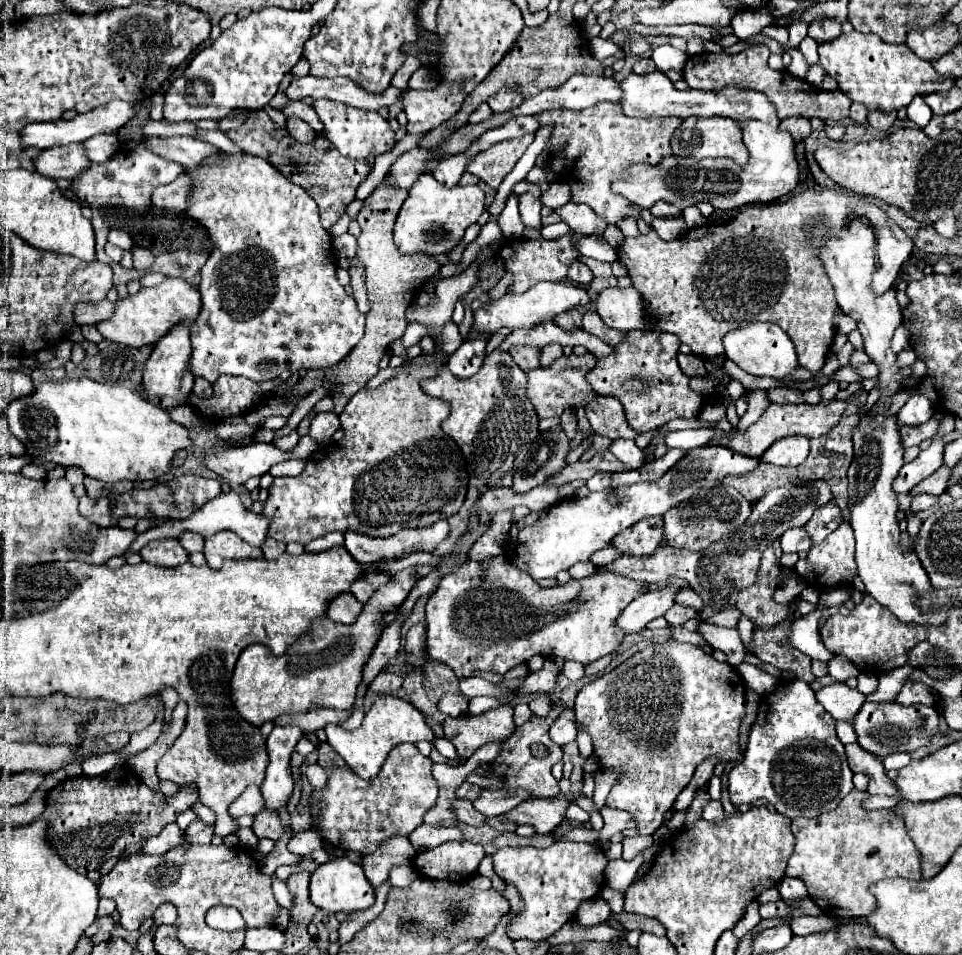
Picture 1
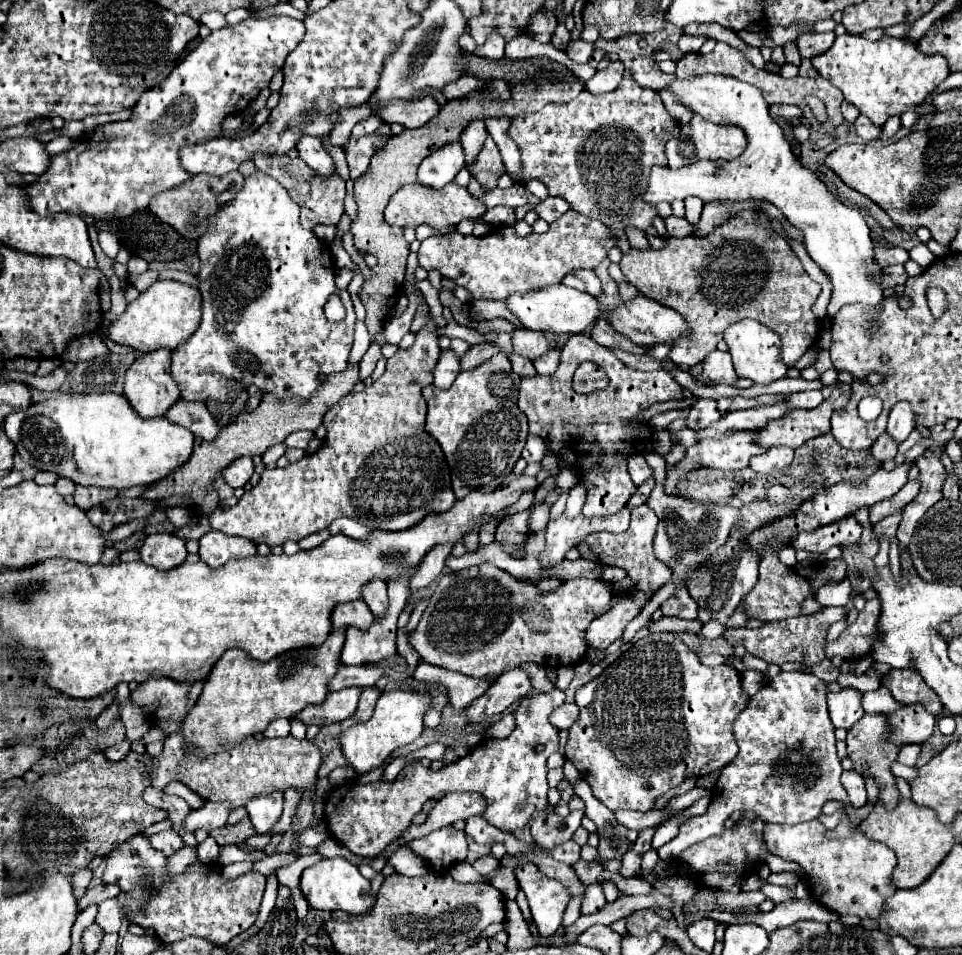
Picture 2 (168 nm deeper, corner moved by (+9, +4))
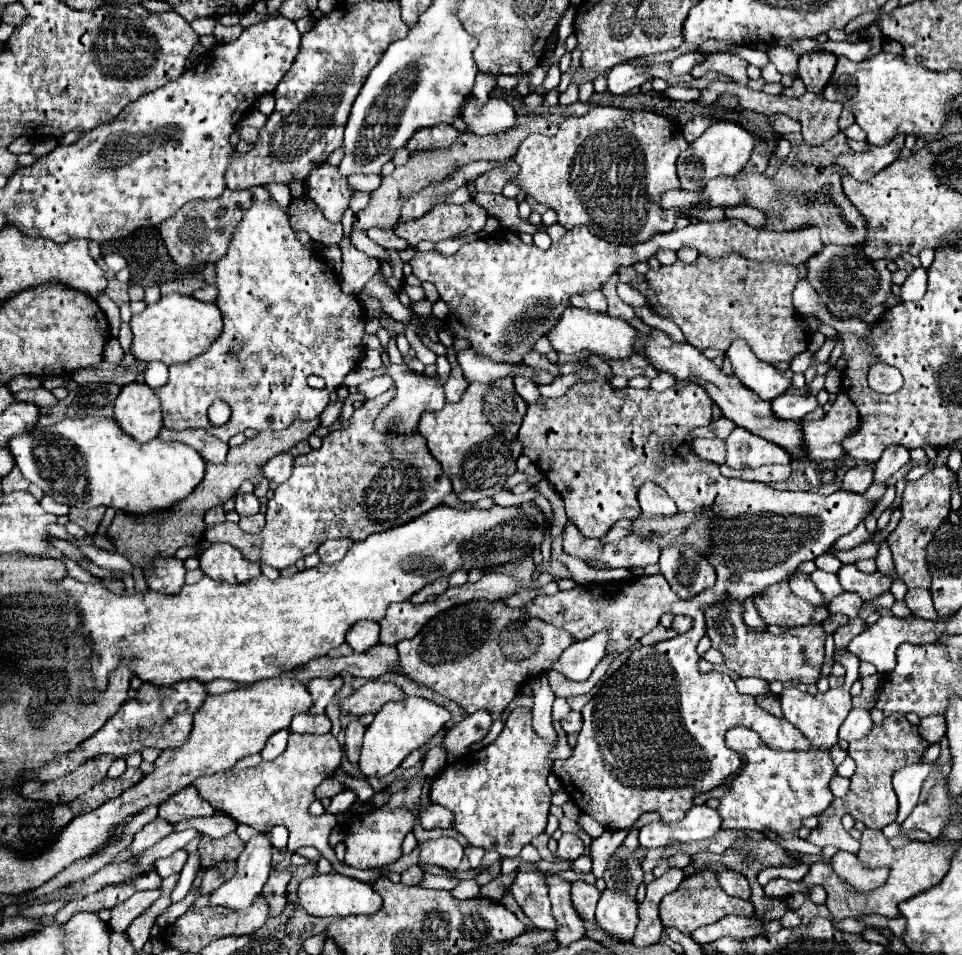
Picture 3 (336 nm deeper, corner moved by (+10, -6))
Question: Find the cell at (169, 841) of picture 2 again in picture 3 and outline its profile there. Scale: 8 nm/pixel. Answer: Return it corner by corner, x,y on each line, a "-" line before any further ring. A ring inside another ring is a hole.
179,850
179,852
175,852
175,854
169,856
169,858
157,860
157,862
153,864
153,868
155,868
155,872
157,872
161,878
165,878
165,876
169,876
169,874
181,872
181,868
185,866
185,862
187,862
187,852
185,852
185,850

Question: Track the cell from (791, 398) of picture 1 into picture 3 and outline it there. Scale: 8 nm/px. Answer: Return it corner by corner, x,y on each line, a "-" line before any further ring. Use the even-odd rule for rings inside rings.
697,438
691,448
693,448
693,452
695,452
699,458
703,458
703,460
709,460
718,465
725,463
726,446
724,440
719,438

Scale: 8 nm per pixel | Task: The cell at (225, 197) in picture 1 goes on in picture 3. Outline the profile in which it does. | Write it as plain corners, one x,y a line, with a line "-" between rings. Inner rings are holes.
273,198
257,202
245,212
233,232
227,254
215,262
215,268
215,288
219,290
215,304
223,316
223,332
201,356
169,366
167,384
155,390
161,398
165,428
205,428
227,442
247,428
259,432
283,430
293,420
317,418
329,404
331,390
337,390
343,384
345,376
363,356
361,338
365,314
357,296
341,292
337,274
331,274
331,268
299,242
289,226
285,210
-
311,374
325,380
323,390
309,388
307,378
-
215,400
223,400
231,408
231,418
223,426
211,426
207,416
207,410

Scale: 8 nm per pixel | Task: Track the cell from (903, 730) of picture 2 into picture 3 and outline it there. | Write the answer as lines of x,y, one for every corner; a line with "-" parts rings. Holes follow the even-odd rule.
927,716
927,718
921,718
919,722
919,736
927,742
927,744
937,744
943,734
945,734
945,720
943,716

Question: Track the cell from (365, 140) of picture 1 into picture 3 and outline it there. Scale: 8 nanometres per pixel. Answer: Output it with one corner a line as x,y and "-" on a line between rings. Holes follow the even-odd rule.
351,174
351,176
347,178
347,182
349,182
349,186
355,188
355,190
371,194
375,188
379,188
381,176
377,176
377,174

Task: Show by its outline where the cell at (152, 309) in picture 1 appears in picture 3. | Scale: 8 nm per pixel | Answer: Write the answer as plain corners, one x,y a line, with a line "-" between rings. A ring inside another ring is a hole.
165,294
161,296
159,302
147,304
147,308
141,314
133,314
131,318
133,342
129,354
139,362
159,360
167,366
175,362
187,362
203,354
217,338
221,328
223,328
223,320
215,304
207,304
191,296

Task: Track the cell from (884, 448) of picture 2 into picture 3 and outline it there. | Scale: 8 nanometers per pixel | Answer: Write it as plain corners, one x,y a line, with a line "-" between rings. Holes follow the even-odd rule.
875,462
867,464
867,466
857,466
845,474
843,488
851,490
851,492
865,492
873,482
873,474
875,474

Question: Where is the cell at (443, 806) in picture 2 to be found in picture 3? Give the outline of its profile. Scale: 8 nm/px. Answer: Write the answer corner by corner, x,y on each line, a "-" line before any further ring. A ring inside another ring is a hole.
419,804
419,816
421,816
421,824
425,830
453,828
453,820
455,820
453,812
449,812
443,806
435,806
435,804
429,804
429,806

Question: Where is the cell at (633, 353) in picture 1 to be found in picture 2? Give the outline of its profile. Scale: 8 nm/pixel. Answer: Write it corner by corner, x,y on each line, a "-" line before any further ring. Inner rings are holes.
584,362
580,368
576,368
574,372
574,380
572,380
572,388
578,392
578,394
588,394
588,392
594,392
607,387
608,377
606,372
592,364
592,362

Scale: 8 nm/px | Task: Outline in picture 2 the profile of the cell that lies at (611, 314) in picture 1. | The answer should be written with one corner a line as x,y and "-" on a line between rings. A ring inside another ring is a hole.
638,296
636,300
624,302
616,310
610,310
608,322
616,328
616,332
628,336
634,344
644,346
644,348
656,346
656,344
674,344
678,338
690,336
688,322
676,310
670,310
668,306
662,306
646,296

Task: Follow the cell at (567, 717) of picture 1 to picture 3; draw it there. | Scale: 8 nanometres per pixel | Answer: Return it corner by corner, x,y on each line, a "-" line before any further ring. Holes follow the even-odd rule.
569,712
565,718
561,718
561,728
565,730
565,734
573,734
581,730
581,714
579,712

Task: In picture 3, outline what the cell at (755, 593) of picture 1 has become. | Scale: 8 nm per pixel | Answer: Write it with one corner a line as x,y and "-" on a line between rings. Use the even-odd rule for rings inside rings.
781,580
771,588
753,596
755,608
765,624
777,624
783,628
789,626
805,626
805,624
821,624
829,618
829,610
823,606
809,604
807,600
795,596
787,584

